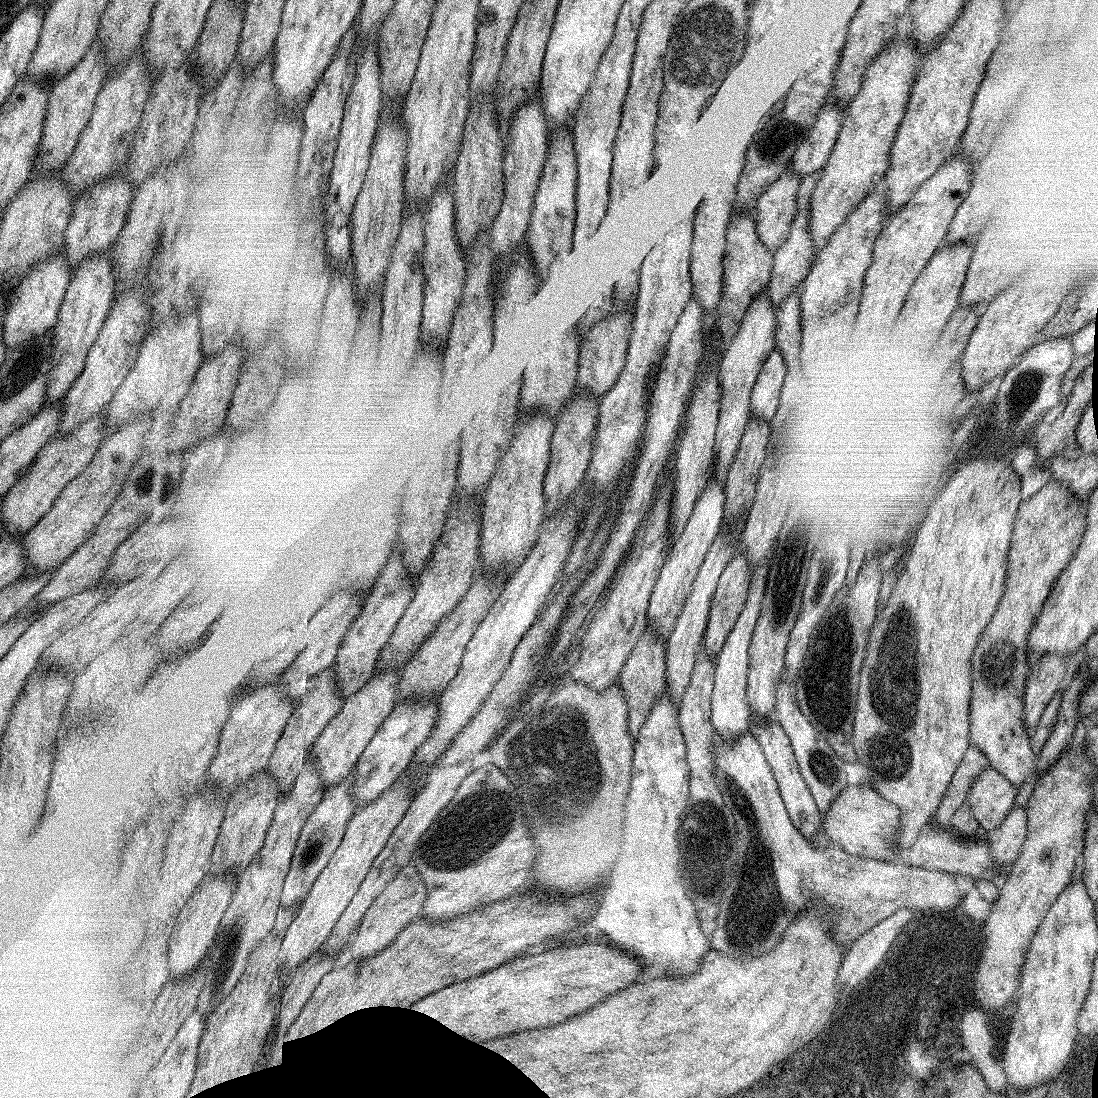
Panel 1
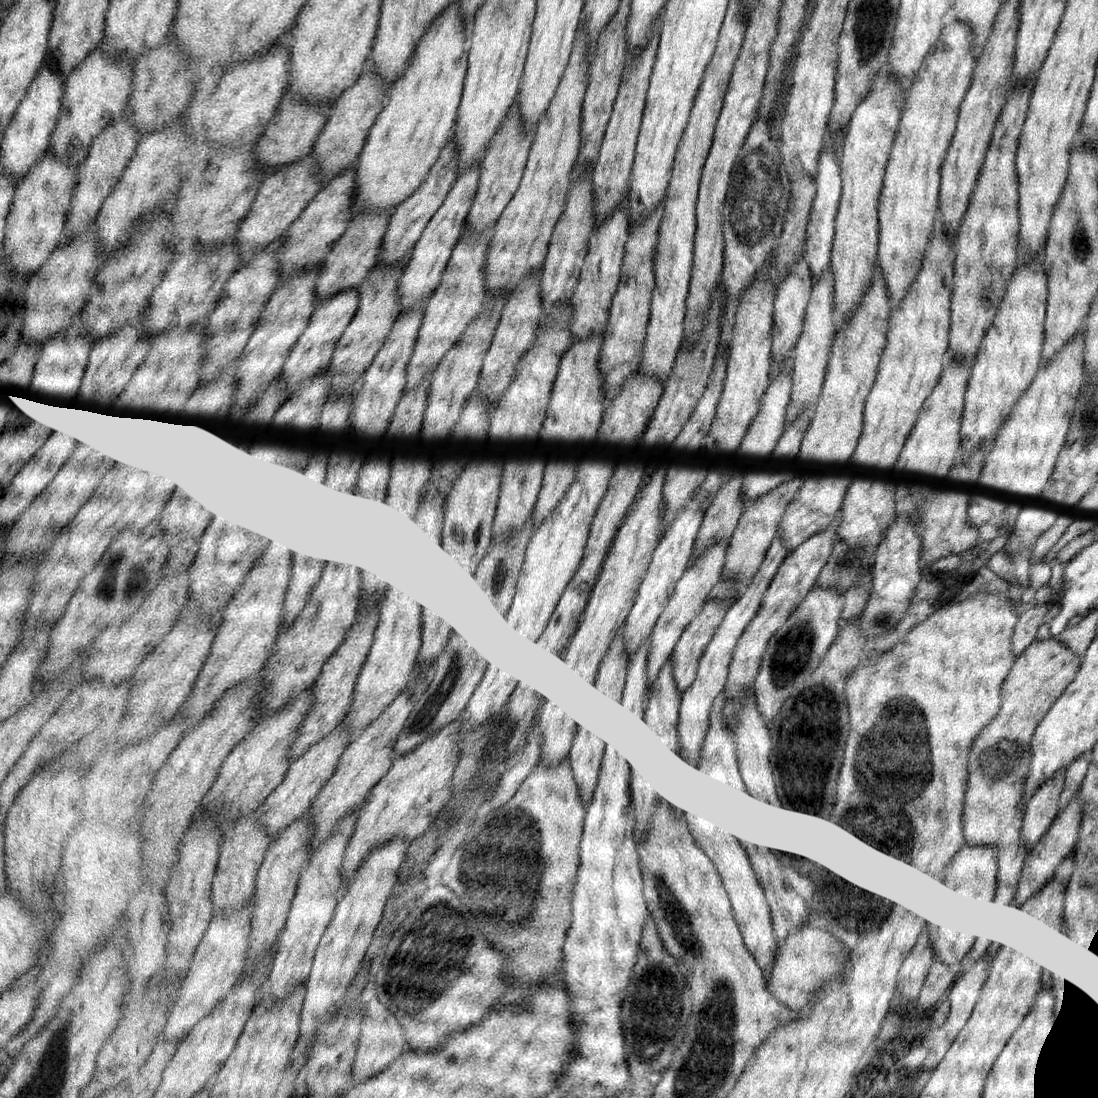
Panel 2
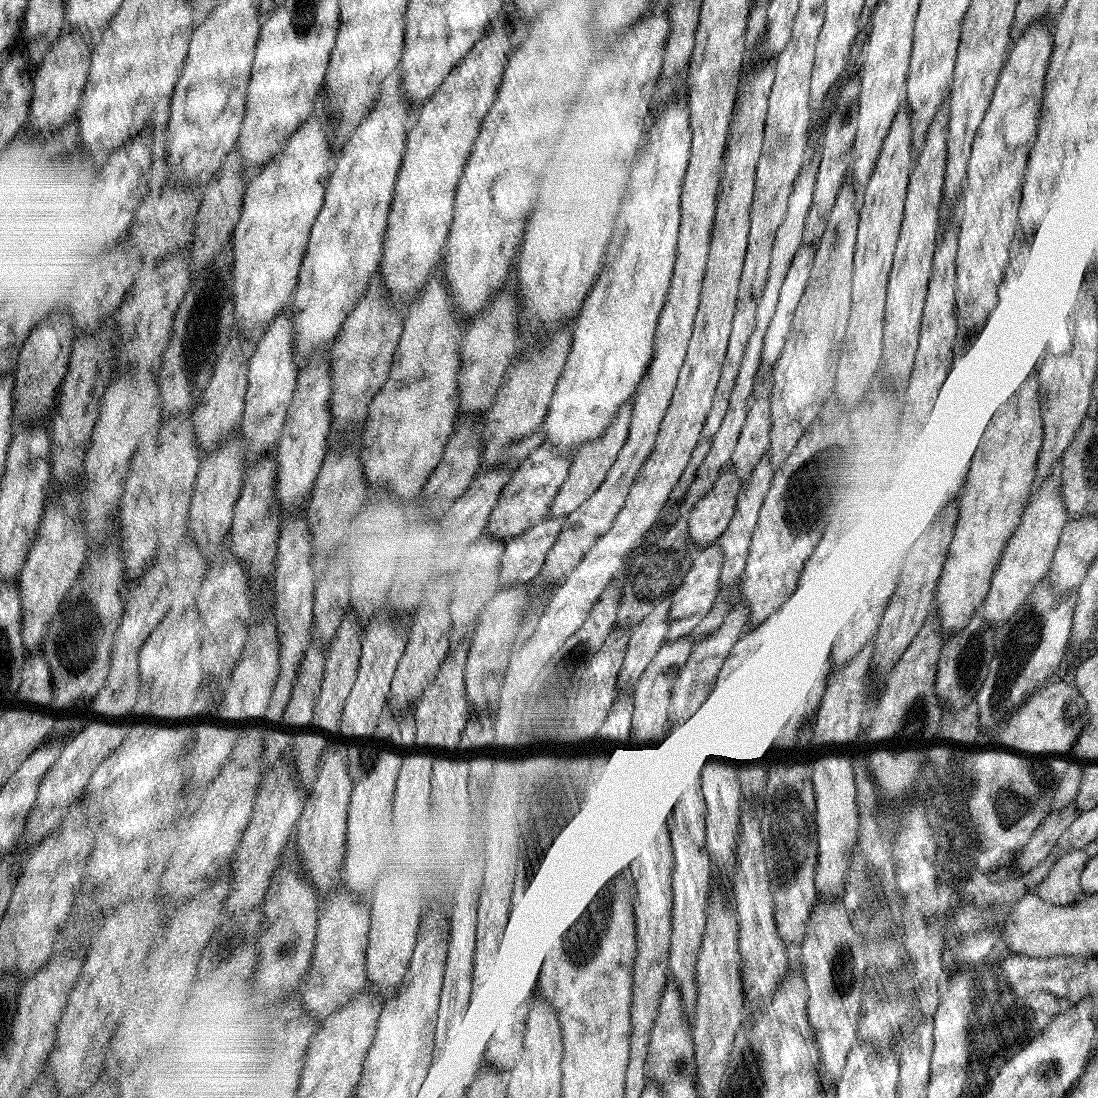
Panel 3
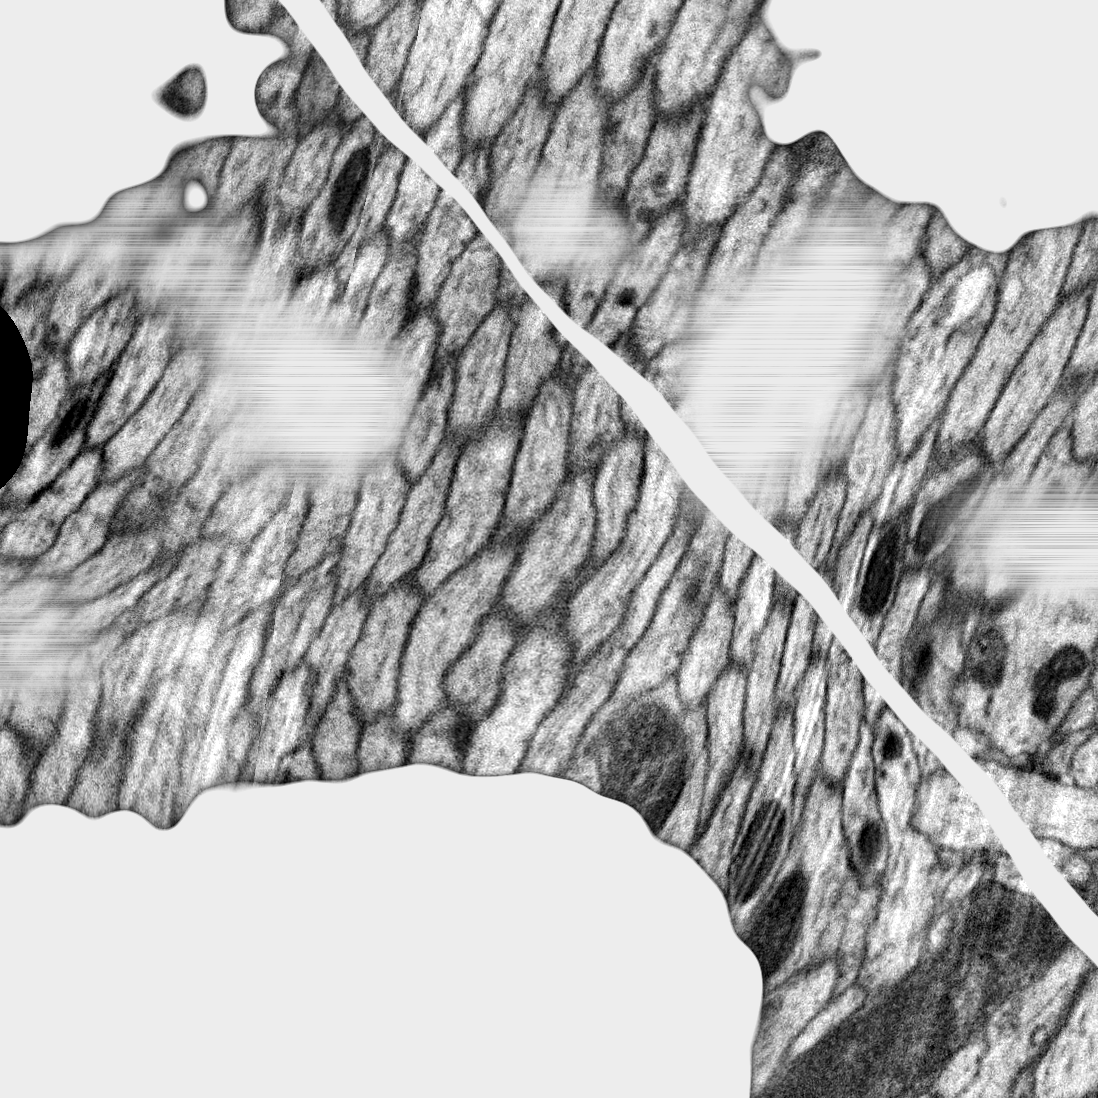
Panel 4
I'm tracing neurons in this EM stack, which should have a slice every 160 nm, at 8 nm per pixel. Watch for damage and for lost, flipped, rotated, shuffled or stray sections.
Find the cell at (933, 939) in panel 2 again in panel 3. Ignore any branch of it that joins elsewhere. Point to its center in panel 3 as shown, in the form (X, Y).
(1061, 887)

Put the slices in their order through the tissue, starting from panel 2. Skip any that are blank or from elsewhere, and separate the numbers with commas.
2, 1, 4, 3

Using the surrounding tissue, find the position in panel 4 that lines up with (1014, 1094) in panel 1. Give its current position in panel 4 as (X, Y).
(1056, 1075)

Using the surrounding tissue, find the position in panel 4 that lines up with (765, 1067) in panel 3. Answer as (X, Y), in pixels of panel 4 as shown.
(784, 943)

